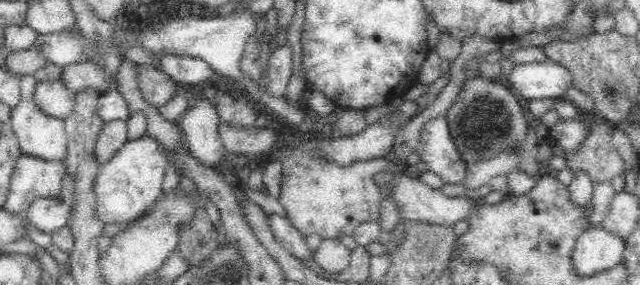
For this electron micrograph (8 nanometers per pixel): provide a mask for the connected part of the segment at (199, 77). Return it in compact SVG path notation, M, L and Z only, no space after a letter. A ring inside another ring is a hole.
M160 57L161 69L170 74L179 84L194 87L204 82L211 82L214 74L211 66L203 60L191 57Z

